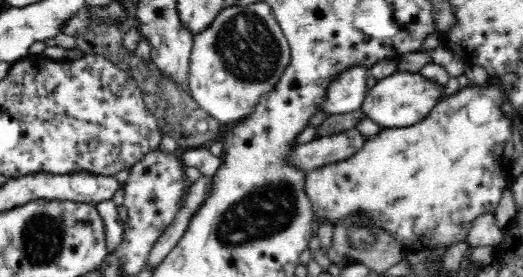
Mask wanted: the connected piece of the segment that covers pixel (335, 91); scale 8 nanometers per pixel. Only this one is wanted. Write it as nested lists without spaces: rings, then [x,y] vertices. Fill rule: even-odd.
[[[355,63],[333,79],[324,95],[322,109],[330,114],[343,114],[362,109],[366,96],[371,65]]]

